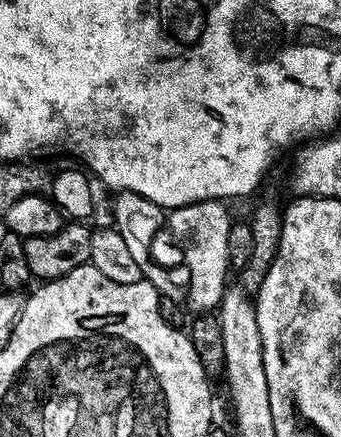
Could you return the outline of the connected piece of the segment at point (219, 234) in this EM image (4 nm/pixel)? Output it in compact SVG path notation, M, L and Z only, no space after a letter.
M200 201L172 210L167 217L168 228L173 228L173 233L181 244L181 253L185 256L185 265L189 268L187 305L198 314L208 314L218 308L227 288L225 279L231 274L227 251L231 218L223 206L221 201Z

